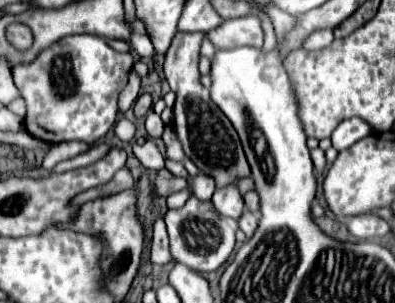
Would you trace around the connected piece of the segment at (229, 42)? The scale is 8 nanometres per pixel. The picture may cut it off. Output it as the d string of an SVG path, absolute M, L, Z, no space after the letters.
M243 16L235 20L225 20L219 28L209 30L207 38L217 50L229 50L237 46L263 46L263 28L257 16Z

